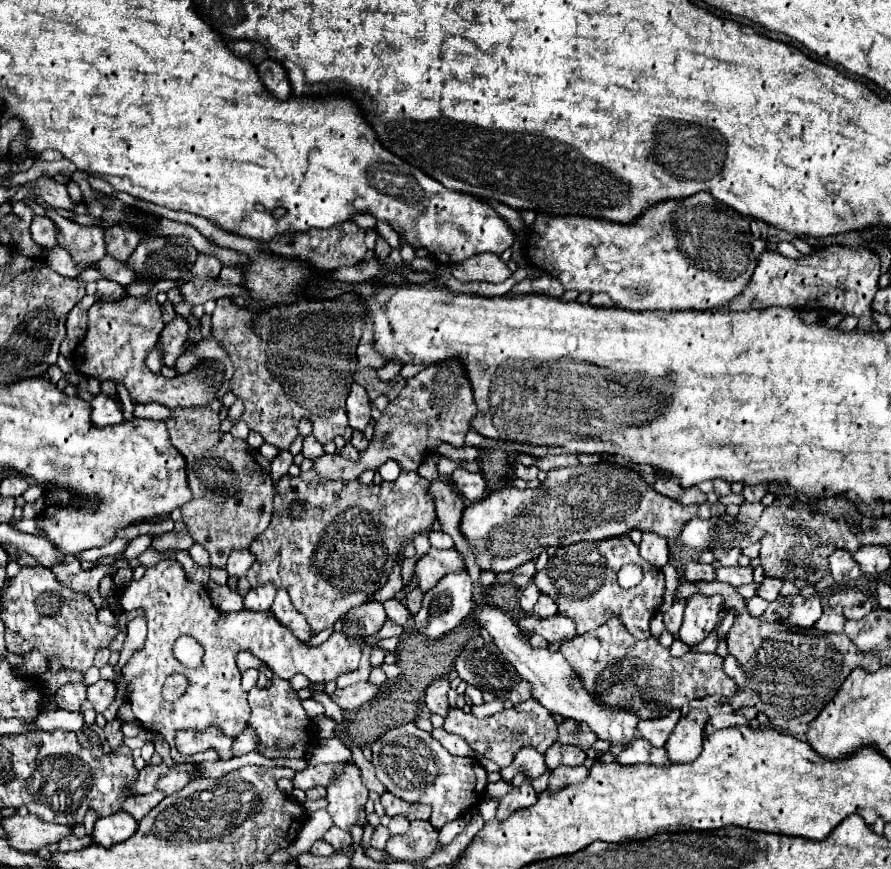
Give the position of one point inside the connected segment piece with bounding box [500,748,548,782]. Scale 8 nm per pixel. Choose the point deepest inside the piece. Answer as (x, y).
(528, 761)

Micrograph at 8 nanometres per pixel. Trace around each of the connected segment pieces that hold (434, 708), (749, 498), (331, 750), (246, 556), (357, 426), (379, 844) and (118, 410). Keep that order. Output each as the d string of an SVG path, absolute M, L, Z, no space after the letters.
M438 678L426 688L426 706L430 712L436 712L440 716L446 716L448 712L448 694L450 690L450 680L448 678Z
M758 484L758 486L744 486L744 498L746 498L746 502L760 502L762 500L762 496L768 492L768 488L764 486L764 484Z
M336 737L319 739L318 743L311 749L310 762L309 758L307 760L308 765L311 766L336 762L352 762L350 749Z
M250 550L232 552L232 556L228 558L228 564L226 564L226 572L228 572L228 576L242 578L242 576L246 576L246 572L252 564L254 564L254 556L250 554Z
M352 384L350 396L346 400L346 410L348 410L348 420L354 430L364 430L368 422L372 420L372 406L370 406L370 396L368 390L360 384Z
M378 826L378 828L374 830L374 834L372 834L372 848L378 848L378 850L382 850L382 848L386 846L388 838L390 838L390 832L388 832L388 828L386 828L386 826Z
M98 394L92 402L92 422L96 426L108 426L108 424L118 424L124 420L124 406L118 398L106 396L106 394Z

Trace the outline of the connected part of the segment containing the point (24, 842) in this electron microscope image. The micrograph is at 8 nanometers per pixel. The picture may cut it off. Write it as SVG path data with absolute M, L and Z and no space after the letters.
M12 814L2 820L4 830L8 832L8 842L20 852L38 852L44 846L58 844L72 834L70 826L48 824L34 814L18 816Z

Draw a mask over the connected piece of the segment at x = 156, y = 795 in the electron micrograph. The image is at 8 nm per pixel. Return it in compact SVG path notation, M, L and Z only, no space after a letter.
M156 790L156 792L150 792L150 794L142 794L142 796L136 796L132 800L128 800L128 804L124 804L124 810L128 814L132 814L136 820L142 820L166 794Z

